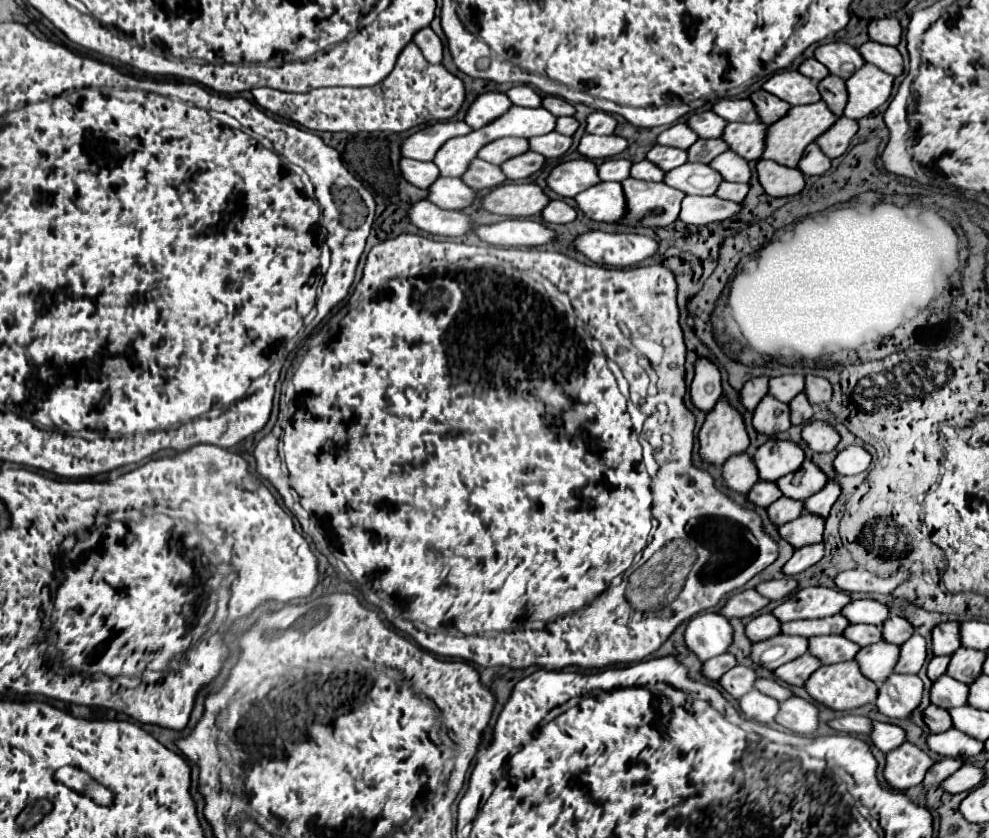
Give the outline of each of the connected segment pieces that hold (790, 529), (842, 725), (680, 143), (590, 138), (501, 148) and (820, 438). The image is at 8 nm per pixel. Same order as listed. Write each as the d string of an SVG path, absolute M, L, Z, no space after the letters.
M802 514L800 518L780 526L778 534L792 548L802 548L802 546L812 546L812 544L822 542L822 530L824 530L824 518Z
M848 714L848 716L840 716L840 718L834 718L828 722L830 728L834 728L836 732L844 732L844 734L870 734L870 728L872 728L872 722L864 716L854 716L854 714Z
M678 122L678 124L670 126L668 130L664 130L664 132L658 136L658 144L682 148L682 150L688 150L696 140L698 140L698 136L696 136L696 134L688 128L688 124L684 124L684 122Z
M584 134L580 144L578 144L578 152L590 160L594 158L612 158L616 154L620 154L624 148L628 146L628 142L616 134L610 136L596 136L596 134Z
M500 138L492 140L492 144L480 148L478 158L490 162L490 164L502 164L512 156L518 156L520 152L528 150L528 140L526 138Z
M810 422L802 430L802 440L814 452L832 452L840 442L840 436L824 422Z

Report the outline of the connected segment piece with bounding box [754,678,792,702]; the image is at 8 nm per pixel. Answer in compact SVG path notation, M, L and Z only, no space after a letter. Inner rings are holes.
M758 678L754 686L756 686L756 690L760 690L762 694L766 694L766 696L770 696L770 698L776 698L778 702L784 702L786 698L792 696L792 692L790 692L788 688L784 688L784 686L780 686L776 680Z

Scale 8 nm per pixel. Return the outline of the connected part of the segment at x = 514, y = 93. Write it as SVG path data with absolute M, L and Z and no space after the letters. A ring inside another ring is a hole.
M526 84L524 86L514 86L506 94L512 100L512 104L516 104L516 106L528 106L528 108L542 106L542 96L532 86L526 86Z

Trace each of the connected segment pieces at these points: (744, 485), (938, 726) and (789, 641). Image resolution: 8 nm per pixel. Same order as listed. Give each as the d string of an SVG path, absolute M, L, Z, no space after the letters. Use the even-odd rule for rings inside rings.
M744 452L740 456L732 456L728 464L722 466L722 480L728 490L746 494L758 482L758 472L750 454Z
M930 704L924 710L924 722L930 728L930 732L946 732L946 730L952 728L952 720L950 720L948 710L936 708L934 704Z
M778 634L764 642L752 644L750 658L754 664L764 666L768 670L776 670L778 666L802 656L808 652L808 640L802 636L786 636Z

